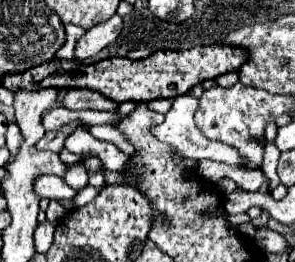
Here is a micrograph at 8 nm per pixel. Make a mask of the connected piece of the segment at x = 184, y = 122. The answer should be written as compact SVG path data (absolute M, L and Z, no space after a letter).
M178 96L170 108L170 112L166 114L164 122L154 126L152 128L152 134L168 144L168 146L174 146L178 148L186 158L194 158L194 160L214 160L214 162L224 162L224 164L230 164L230 166L248 166L246 158L242 158L236 148L228 146L228 144L222 144L222 142L216 142L216 140L208 140L194 124L194 112L196 112L196 104L198 104L198 98L192 98L192 96Z

